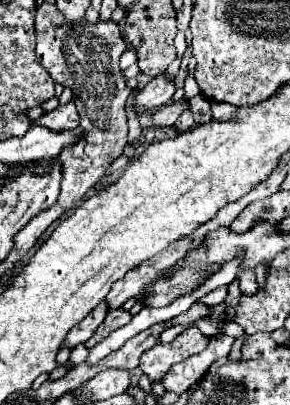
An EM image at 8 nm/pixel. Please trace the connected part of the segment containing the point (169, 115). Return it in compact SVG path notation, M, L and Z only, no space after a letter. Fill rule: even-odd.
M183 98L183 100L179 100L179 102L171 102L169 106L157 110L157 112L151 116L151 118L153 118L153 120L151 120L153 126L157 126L157 128L173 126L173 122L181 116L183 110L187 110L187 106L189 106L189 102Z

